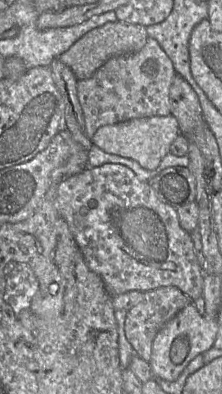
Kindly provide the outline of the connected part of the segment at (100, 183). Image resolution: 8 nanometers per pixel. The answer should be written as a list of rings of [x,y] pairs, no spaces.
[[[106,163],[87,167],[61,180],[57,185],[55,206],[66,221],[87,266],[101,277],[111,297],[129,291],[148,292],[166,286],[178,288],[191,301],[202,296],[204,271],[190,233],[181,227],[176,209],[163,202],[149,183],[140,180],[128,167]]]

